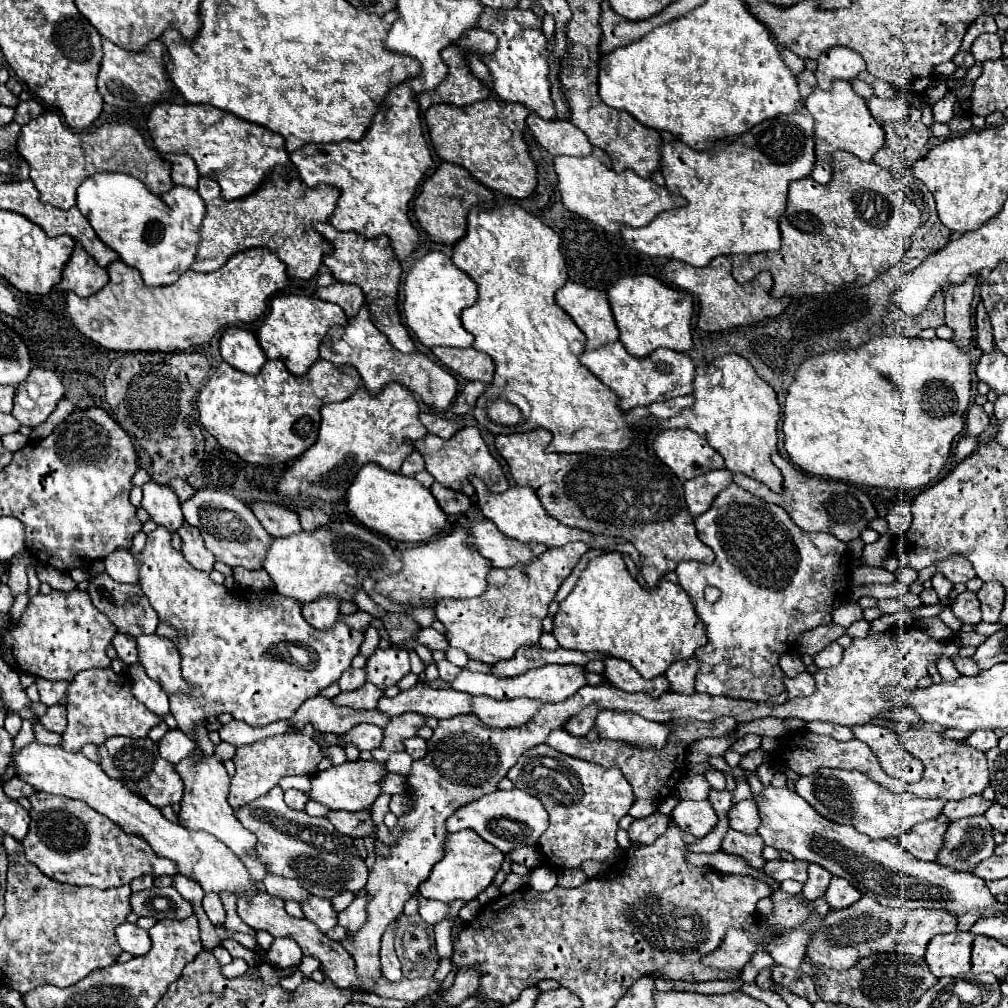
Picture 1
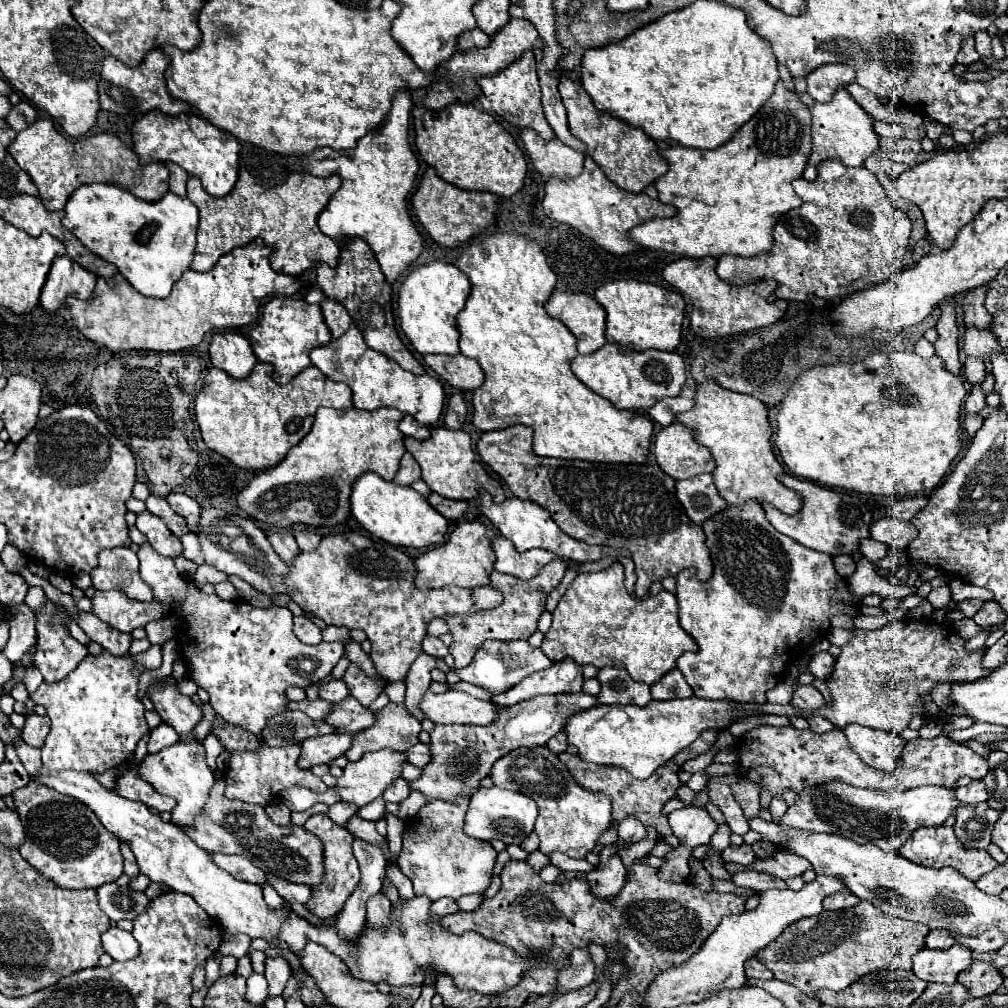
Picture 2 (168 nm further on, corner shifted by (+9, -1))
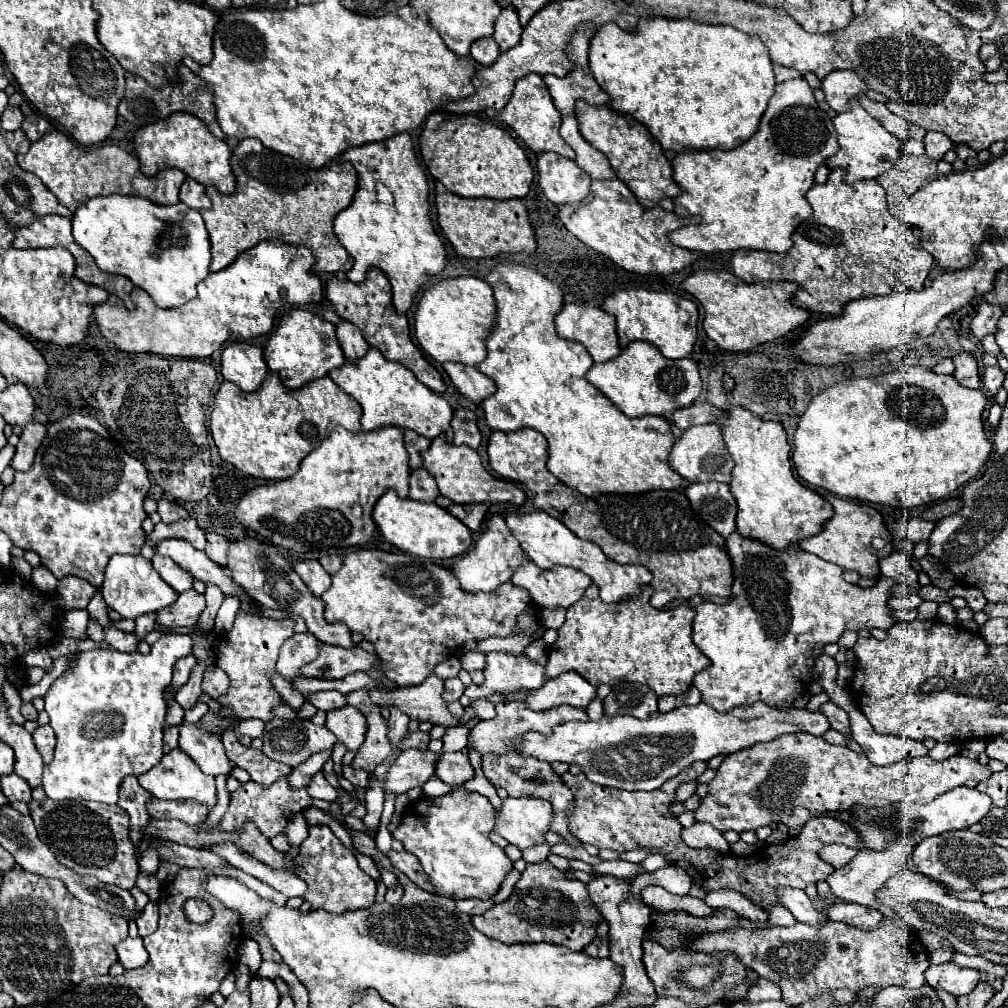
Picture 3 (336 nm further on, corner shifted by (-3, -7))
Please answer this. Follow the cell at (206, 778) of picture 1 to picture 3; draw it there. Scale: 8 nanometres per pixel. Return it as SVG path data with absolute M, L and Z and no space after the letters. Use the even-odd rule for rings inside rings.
M180 748L164 754L162 760L160 760L160 764L156 768L152 768L150 772L142 774L138 780L140 780L142 788L148 790L154 798L170 798L170 800L192 798L192 800L198 800L200 804L206 804L208 808L214 808L214 804L216 804L214 778L212 776L206 776L198 768L198 764L186 752L182 752Z

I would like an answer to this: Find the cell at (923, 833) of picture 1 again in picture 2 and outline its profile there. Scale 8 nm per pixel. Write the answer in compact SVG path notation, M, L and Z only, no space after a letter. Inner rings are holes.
M922 826L922 828L914 830L910 834L908 842L902 846L900 854L906 860L916 862L920 866L930 866L930 868L952 866L954 870L958 870L960 874L964 874L972 882L978 880L980 876L984 876L986 872L990 872L990 870L994 870L998 866L998 862L986 850L970 850L970 848L964 848L958 842L958 838L954 836L954 830L950 826Z

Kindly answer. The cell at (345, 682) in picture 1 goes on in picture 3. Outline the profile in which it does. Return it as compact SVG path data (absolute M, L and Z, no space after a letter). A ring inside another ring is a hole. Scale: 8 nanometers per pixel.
M322 690L314 694L304 694L304 702L314 704L318 710L336 710L346 704L346 696L336 692L336 690Z

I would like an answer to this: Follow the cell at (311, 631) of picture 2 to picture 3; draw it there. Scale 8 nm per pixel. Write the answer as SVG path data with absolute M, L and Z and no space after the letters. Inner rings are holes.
M294 634L292 638L288 638L282 648L280 648L280 656L276 662L276 670L282 678L292 680L300 674L300 668L312 660L318 658L318 646L322 642L308 634Z

